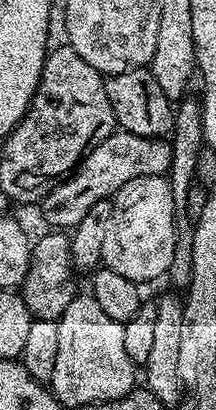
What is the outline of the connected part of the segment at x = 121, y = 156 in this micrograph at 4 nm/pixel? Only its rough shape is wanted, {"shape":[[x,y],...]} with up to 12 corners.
{"shape":[[117,129],[42,196],[73,229],[127,181],[166,176],[171,145]]}

